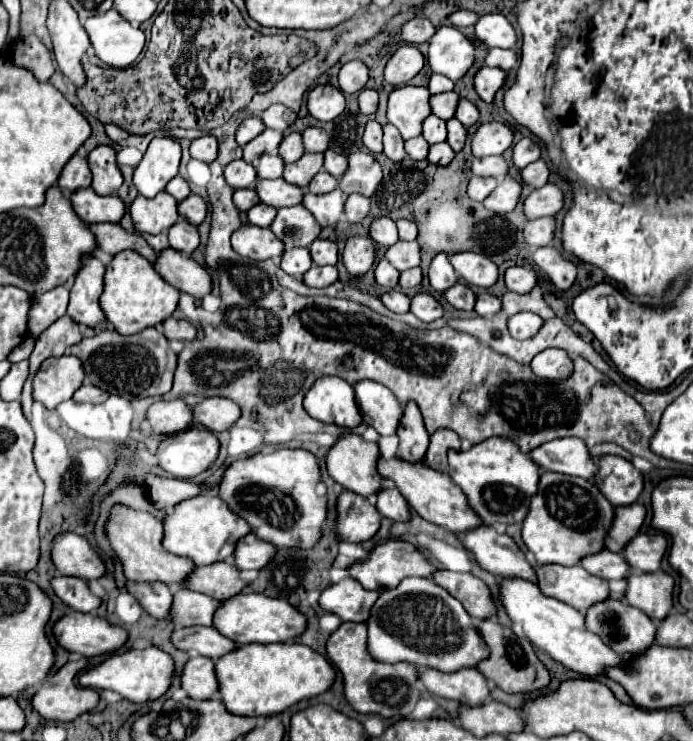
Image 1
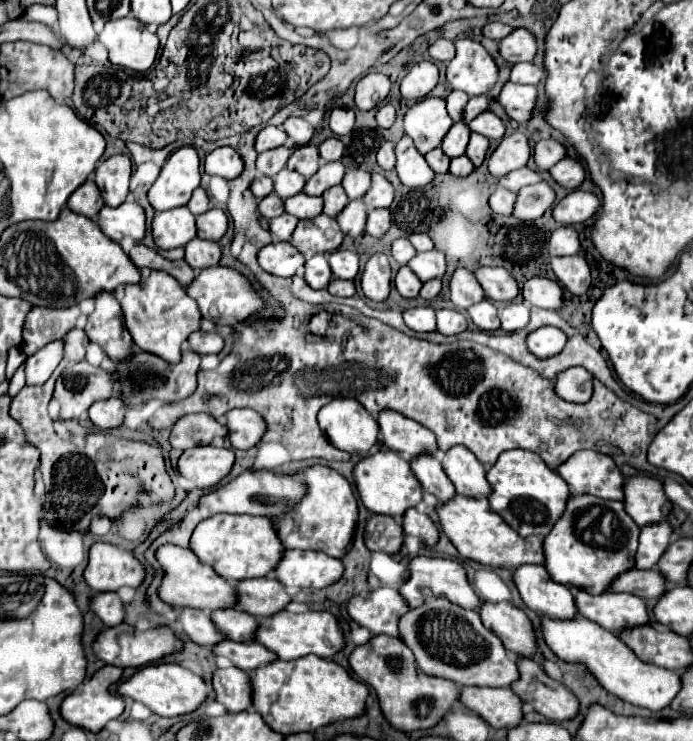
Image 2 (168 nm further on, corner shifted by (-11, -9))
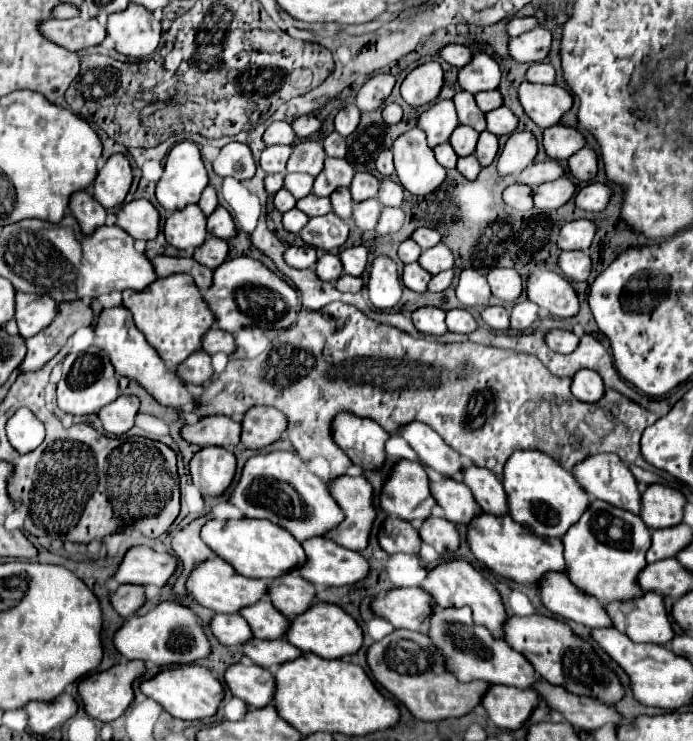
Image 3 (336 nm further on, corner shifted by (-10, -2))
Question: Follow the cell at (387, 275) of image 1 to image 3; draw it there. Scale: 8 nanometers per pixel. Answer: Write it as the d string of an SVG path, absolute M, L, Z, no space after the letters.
M418 262L406 264L404 270L402 270L402 282L404 282L404 286L410 288L410 290L414 290L414 292L424 292L426 286L428 286L428 282L430 282L430 278L432 276Z

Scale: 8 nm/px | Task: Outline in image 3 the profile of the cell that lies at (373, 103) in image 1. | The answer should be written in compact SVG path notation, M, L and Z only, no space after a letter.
M390 102L390 104L386 104L384 110L382 110L382 118L384 118L388 124L396 124L396 122L400 122L400 118L402 118L402 108L400 108L398 104Z

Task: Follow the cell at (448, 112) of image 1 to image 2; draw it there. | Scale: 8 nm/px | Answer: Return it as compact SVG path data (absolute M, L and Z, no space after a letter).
M479 95L479 97L471 97L469 99L469 103L467 103L467 107L465 107L465 113L463 113L463 121L465 123L469 123L471 119L475 119L479 113L483 113L483 111L487 111L487 107L489 107L489 97L487 95Z

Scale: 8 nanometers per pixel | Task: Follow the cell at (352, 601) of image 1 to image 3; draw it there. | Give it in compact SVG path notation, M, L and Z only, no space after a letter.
M392 588L384 596L374 598L370 610L388 620L394 628L406 628L414 632L428 630L428 616L434 610L430 596L422 588Z

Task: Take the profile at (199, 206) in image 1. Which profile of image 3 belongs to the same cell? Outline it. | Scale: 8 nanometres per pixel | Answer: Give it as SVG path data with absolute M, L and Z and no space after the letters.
M218 206L210 216L208 216L208 236L216 236L216 238L230 238L236 234L236 226L234 220L230 216L230 212L222 206Z

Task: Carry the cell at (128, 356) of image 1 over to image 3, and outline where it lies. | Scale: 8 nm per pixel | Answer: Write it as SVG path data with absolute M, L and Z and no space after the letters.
M198 350L196 354L190 354L178 368L176 374L182 378L184 384L202 384L206 378L212 378L212 366L210 356L204 350Z

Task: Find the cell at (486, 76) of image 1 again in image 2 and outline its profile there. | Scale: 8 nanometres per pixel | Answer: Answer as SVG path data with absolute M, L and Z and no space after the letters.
M507 83L499 95L499 103L505 107L507 115L517 123L527 123L533 115L537 103L537 87Z

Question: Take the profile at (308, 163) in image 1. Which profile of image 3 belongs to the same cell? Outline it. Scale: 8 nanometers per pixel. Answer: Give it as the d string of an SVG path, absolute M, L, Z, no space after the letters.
M326 158L324 170L316 176L312 192L316 196L330 196L340 186L350 186L354 168L344 158Z

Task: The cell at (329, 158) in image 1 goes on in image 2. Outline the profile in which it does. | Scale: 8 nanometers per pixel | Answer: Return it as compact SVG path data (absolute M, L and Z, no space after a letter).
M349 169L341 185L349 199L361 199L363 193L367 193L367 187L371 187L371 175L361 169Z

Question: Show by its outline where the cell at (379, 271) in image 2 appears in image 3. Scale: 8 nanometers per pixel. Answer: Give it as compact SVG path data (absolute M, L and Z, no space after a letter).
M388 256L374 258L368 276L368 294L370 302L378 310L386 310L398 304L402 294L402 282L392 258Z

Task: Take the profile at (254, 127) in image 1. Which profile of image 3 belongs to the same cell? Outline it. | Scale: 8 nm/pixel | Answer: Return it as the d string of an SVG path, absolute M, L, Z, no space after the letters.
M272 122L264 132L266 146L270 146L270 144L292 144L294 138L296 138L296 134L288 122Z

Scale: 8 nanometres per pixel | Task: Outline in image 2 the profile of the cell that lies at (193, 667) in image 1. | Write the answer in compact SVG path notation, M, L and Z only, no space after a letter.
M239 667L217 669L213 675L215 699L231 713L247 711L251 707L251 677Z

